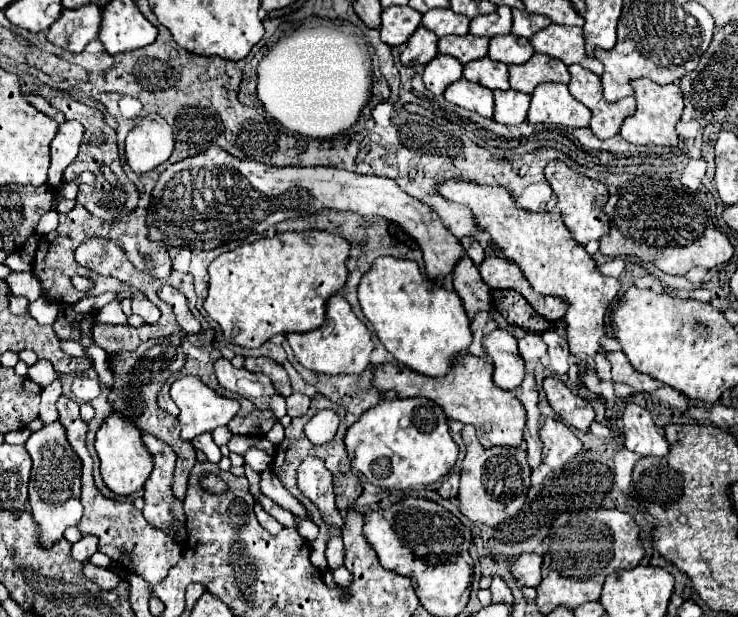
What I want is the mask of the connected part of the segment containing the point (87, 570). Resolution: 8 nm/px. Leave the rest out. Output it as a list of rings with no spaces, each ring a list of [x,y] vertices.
[[[90,562],[84,564],[84,574],[86,574],[92,582],[96,582],[102,590],[114,590],[114,588],[118,586],[118,582],[120,582],[120,578],[118,578],[112,570],[108,570],[108,568],[98,568],[98,566],[90,564]]]

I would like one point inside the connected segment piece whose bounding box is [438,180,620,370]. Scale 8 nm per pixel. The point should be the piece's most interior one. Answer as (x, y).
(553, 262)

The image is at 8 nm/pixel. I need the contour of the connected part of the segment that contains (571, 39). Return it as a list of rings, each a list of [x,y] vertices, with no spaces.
[[[550,24],[550,28],[544,28],[542,32],[538,32],[538,36],[532,36],[530,42],[536,52],[556,58],[566,66],[580,64],[598,76],[602,76],[604,72],[604,66],[600,60],[586,56],[582,28]]]

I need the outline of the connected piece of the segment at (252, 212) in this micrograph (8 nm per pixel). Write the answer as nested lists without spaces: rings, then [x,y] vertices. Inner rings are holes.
[[[210,146],[204,154],[168,164],[152,190],[152,202],[146,210],[146,226],[150,240],[160,240],[176,248],[212,250],[228,242],[242,240],[248,234],[262,234],[282,220],[308,216],[322,206],[334,210],[350,210],[360,216],[382,216],[396,222],[418,242],[424,254],[426,274],[432,280],[450,278],[450,274],[454,274],[452,286],[458,292],[470,318],[482,310],[490,310],[490,288],[480,278],[474,262],[468,256],[462,256],[464,248],[460,242],[452,236],[452,232],[442,224],[440,216],[430,206],[406,194],[390,178],[364,176],[330,166],[276,168],[254,160],[240,160],[218,146]]]

